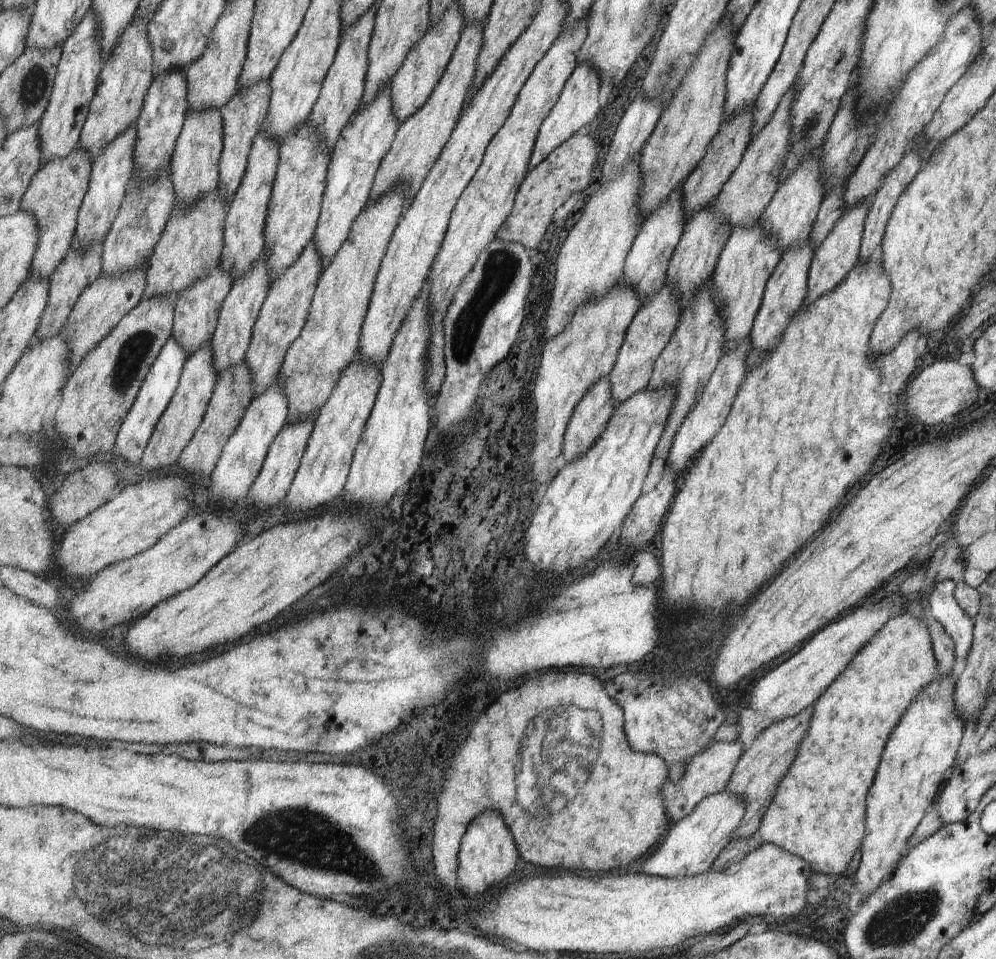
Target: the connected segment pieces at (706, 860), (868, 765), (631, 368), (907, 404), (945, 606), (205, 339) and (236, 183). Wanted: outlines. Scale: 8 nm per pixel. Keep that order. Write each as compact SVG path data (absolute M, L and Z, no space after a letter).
M725 789L707 795L697 808L681 822L672 823L660 848L651 852L651 860L643 864L643 872L663 878L694 877L712 868L719 851L733 838L746 812L743 797Z
M899 615L895 618L890 618L860 649L859 652L852 658L847 668L835 678L835 680L825 689L825 692L817 698L812 704L811 720L808 724L808 729L803 740L797 749L796 757L793 759L792 765L785 773L785 776L780 780L780 784L776 788L775 794L772 796L771 802L767 805L766 811L761 817L759 828L756 830L756 836L765 843L771 843L777 848L784 850L786 853L793 855L805 861L813 872L823 874L828 877L838 877L846 870L847 864L851 860L851 856L855 854L855 850L862 841L864 833L864 802L869 787L873 782L876 768L878 767L882 750L885 743L888 741L895 725L900 721L903 713L914 701L924 686L933 682L938 676L938 666L932 653L930 636L928 635L925 621L921 621L911 615Z
M667 285L651 301L643 303L635 320L628 328L625 344L610 374L615 406L648 388L653 371L656 369L656 362L660 360L661 353L668 348L680 322L683 309L680 307L678 294Z
M939 360L909 378L901 398L902 411L908 413L907 418L911 415L921 424L939 426L943 418L969 408L977 400L976 394L979 394L979 386L972 378L969 365L958 364L956 360Z
M943 579L935 588L930 588L927 614L939 622L951 637L954 658L965 660L972 643L972 621L955 602L952 593L954 586L951 579Z
M219 264L212 275L197 281L195 285L189 287L178 298L174 316L173 336L183 347L189 358L212 340L218 327L224 300L228 297L229 292L231 292L234 280Z
M261 81L245 91L239 88L231 101L224 106L222 117L224 118L224 152L220 158L220 184L218 190L220 196L227 201L232 201L239 187L243 184L245 173L249 169L250 154L256 136L263 130L267 113L271 102L271 85L269 81Z

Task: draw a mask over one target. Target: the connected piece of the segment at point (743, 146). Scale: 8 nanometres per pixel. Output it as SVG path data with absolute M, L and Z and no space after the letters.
M752 104L727 121L721 122L720 130L712 138L704 158L688 176L688 180L684 182L682 190L684 192L684 216L687 218L687 222L707 204L711 204L736 170L736 166L740 164L749 143L750 126L752 125L751 109Z

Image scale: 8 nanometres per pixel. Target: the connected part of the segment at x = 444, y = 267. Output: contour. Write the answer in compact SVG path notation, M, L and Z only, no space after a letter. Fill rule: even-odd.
M588 18L579 21L571 29L563 30L552 48L536 66L529 80L521 90L516 105L512 108L508 121L486 150L484 161L476 177L469 183L453 211L448 233L430 273L430 293L428 306L432 311L434 335L430 338L428 352L428 381L426 390L431 400L440 393L446 379L446 360L444 355L444 320L456 296L457 289L464 278L472 272L484 250L497 239L497 233L508 220L516 204L517 193L530 171L530 160L538 134L545 119L559 102L566 82L578 67L578 54L588 37Z

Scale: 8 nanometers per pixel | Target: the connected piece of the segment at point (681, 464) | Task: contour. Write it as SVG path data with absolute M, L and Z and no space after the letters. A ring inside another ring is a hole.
M748 336L735 348L729 351L723 351L717 362L716 368L708 378L708 382L704 386L704 390L700 394L696 406L689 413L683 425L681 425L680 433L677 434L676 441L673 442L672 453L669 454L668 468L676 475L681 474L689 462L697 456L703 447L706 447L712 438L718 433L719 427L726 419L727 413L731 408L735 393L742 383L745 370L745 355L750 349Z

